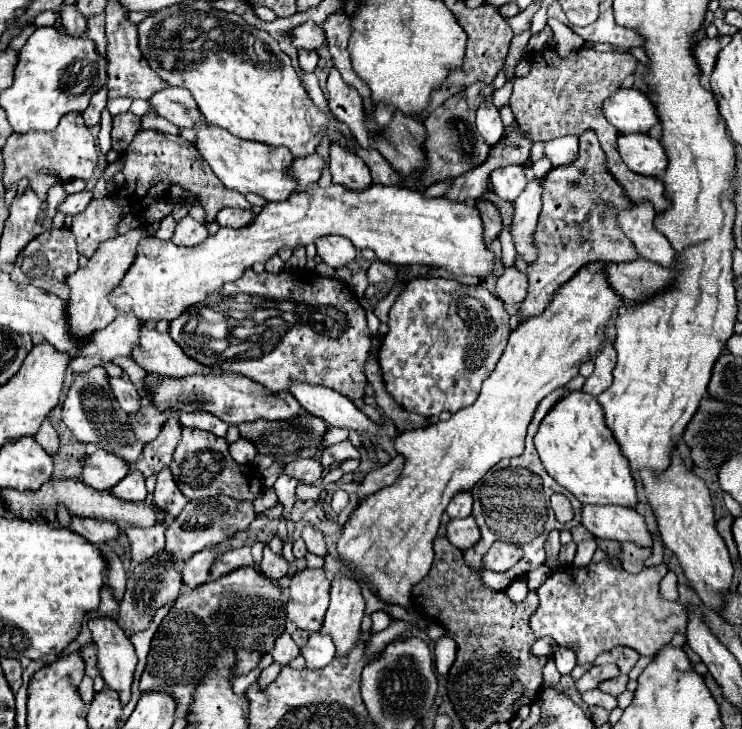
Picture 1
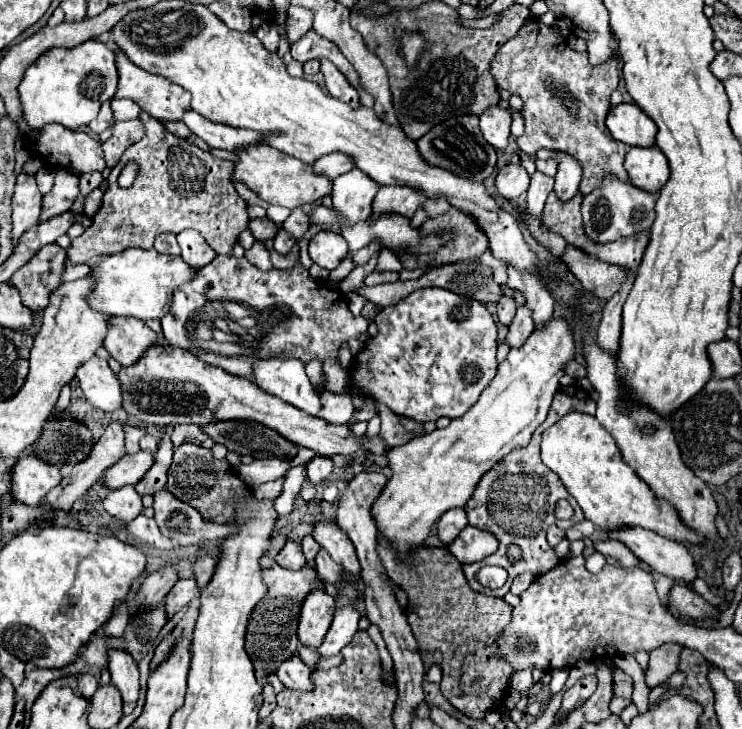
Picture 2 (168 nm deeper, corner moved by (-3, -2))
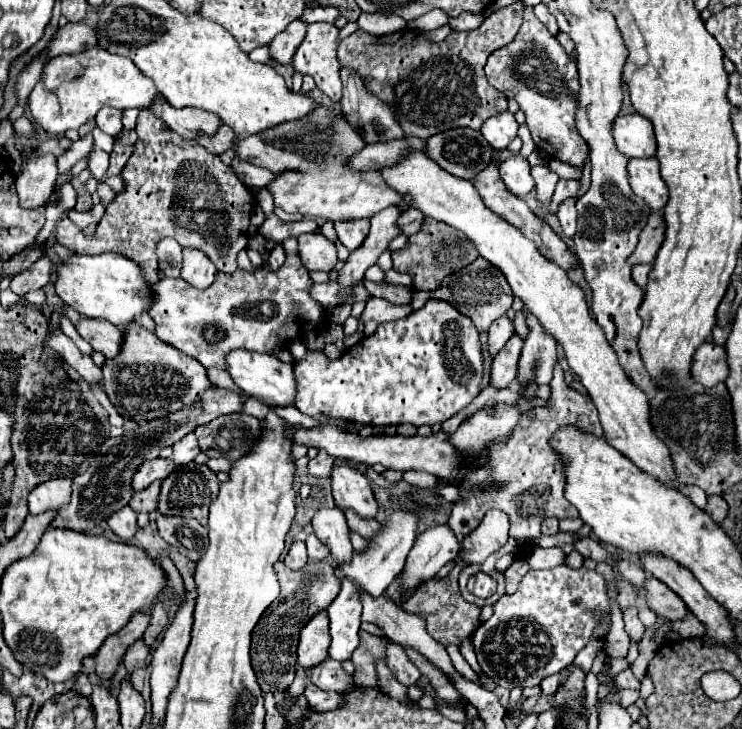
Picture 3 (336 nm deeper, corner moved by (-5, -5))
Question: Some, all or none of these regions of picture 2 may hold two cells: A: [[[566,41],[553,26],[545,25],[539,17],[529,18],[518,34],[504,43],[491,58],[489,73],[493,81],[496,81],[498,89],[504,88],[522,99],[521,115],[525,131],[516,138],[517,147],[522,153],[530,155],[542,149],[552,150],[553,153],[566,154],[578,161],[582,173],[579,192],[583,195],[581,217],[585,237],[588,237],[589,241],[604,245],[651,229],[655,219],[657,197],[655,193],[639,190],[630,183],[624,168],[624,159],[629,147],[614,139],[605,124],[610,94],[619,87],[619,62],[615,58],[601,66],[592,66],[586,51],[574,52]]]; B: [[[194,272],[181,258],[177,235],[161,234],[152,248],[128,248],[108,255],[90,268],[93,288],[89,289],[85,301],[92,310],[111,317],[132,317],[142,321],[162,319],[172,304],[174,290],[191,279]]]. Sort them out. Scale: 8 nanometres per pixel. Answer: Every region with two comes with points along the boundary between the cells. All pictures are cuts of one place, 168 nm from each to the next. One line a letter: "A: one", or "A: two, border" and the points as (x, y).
A: two, border (629, 183), (620, 180), (612, 173), (607, 173), (599, 186), (583, 195)
B: two, border (152, 247), (159, 253), (180, 256)

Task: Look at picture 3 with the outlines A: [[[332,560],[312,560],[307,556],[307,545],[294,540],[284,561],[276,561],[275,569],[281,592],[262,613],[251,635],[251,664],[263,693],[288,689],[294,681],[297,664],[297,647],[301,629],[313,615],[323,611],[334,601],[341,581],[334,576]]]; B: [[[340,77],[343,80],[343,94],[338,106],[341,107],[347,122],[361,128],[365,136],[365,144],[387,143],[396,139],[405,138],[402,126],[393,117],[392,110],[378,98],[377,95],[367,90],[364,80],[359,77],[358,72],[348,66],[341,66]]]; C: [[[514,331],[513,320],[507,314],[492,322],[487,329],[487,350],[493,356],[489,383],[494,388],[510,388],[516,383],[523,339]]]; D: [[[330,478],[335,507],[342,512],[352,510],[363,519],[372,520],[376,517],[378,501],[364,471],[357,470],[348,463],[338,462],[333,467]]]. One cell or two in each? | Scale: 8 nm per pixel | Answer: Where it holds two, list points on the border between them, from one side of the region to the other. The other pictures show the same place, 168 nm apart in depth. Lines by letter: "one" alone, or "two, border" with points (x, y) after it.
A: two, border (309, 559), (304, 566), (297, 569), (292, 569), (283, 562)
B: one
C: two, border (514, 334), (503, 345), (493, 356)
D: one

